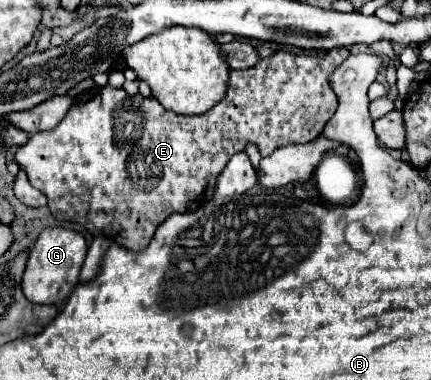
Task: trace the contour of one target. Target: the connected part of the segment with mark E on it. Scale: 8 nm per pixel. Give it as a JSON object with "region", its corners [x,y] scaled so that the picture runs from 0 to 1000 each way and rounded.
{"region":[[[770,126],[756,137],[756,147],[738,153],[738,147],[691,147],[691,142],[668,142],[668,137],[640,137],[636,147],[626,153],[608,153],[589,179],[571,179],[571,184],[538,184],[534,189],[534,221],[529,221],[529,242],[520,253],[515,268],[506,268],[487,295],[478,300],[464,300],[464,305],[418,305],[418,300],[404,300],[394,289],[385,289],[362,258],[334,258],[320,247],[311,253],[297,253],[288,242],[288,232],[265,232],[255,221],[246,221],[213,263],[186,274],[186,279],[167,279],[158,289],[158,300],[148,305],[148,316],[125,337],[125,342],[111,342],[111,347],[88,347],[79,358],[65,363],[65,379],[46,384],[42,400],[37,400],[37,426],[51,447],[65,453],[65,474],[74,479],[79,495],[97,500],[111,521],[111,547],[121,558],[121,568],[130,579],[162,579],[162,584],[181,584],[190,589],[209,616],[218,621],[251,621],[260,626],[265,637],[274,637],[278,647],[297,653],[297,658],[334,658],[353,621],[357,621],[357,605],[367,600],[367,589],[376,589],[394,563],[408,563],[408,558],[445,558],[445,553],[459,553],[469,537],[478,537],[492,516],[497,516],[497,489],[501,489],[501,468],[506,458],[520,447],[524,426],[552,405],[552,400],[566,400],[571,379],[594,379],[603,405],[608,411],[626,411],[640,389],[650,384],[664,384],[664,379],[687,379],[687,374],[724,374],[729,363],[738,363],[756,332],[756,321],[775,305],[780,295],[780,279],[784,279],[784,263],[780,263],[780,247],[770,242],[766,232],[766,195],[770,184],[780,184],[780,174],[794,168],[794,158],[803,158],[812,147],[807,126]]]}

